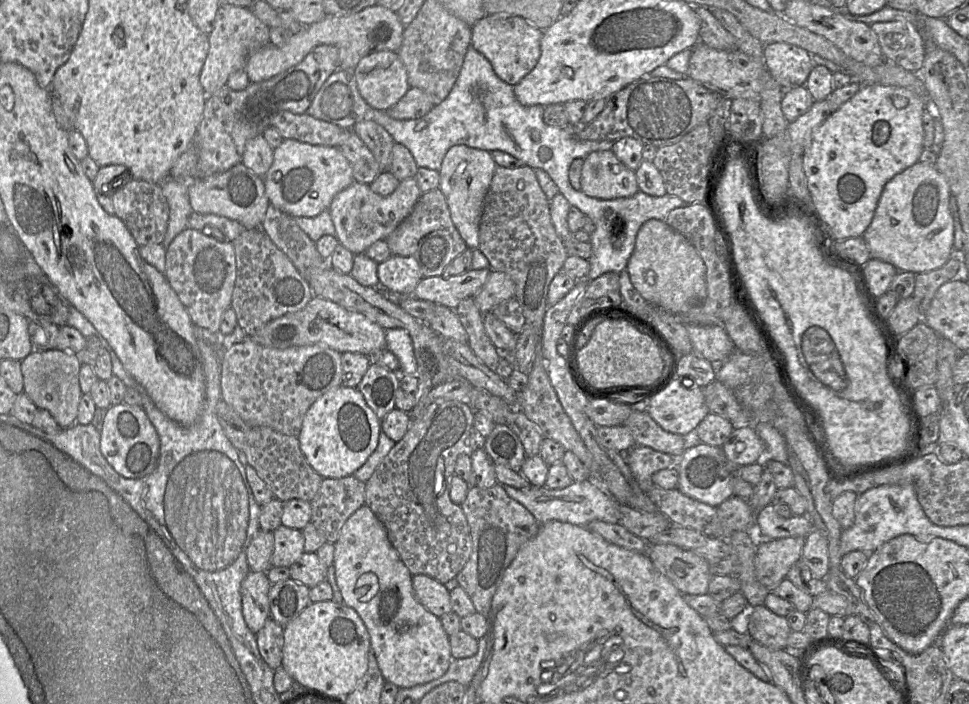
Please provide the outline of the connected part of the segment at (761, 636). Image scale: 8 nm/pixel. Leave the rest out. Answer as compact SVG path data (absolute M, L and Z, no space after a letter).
M764 604L751 608L744 618L744 630L752 640L770 649L787 649L787 639L792 631L786 617L773 613Z

